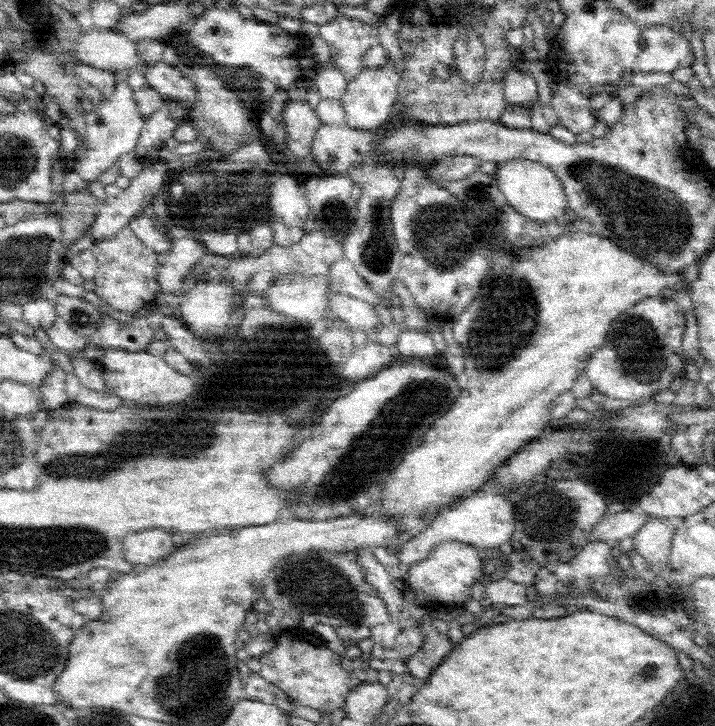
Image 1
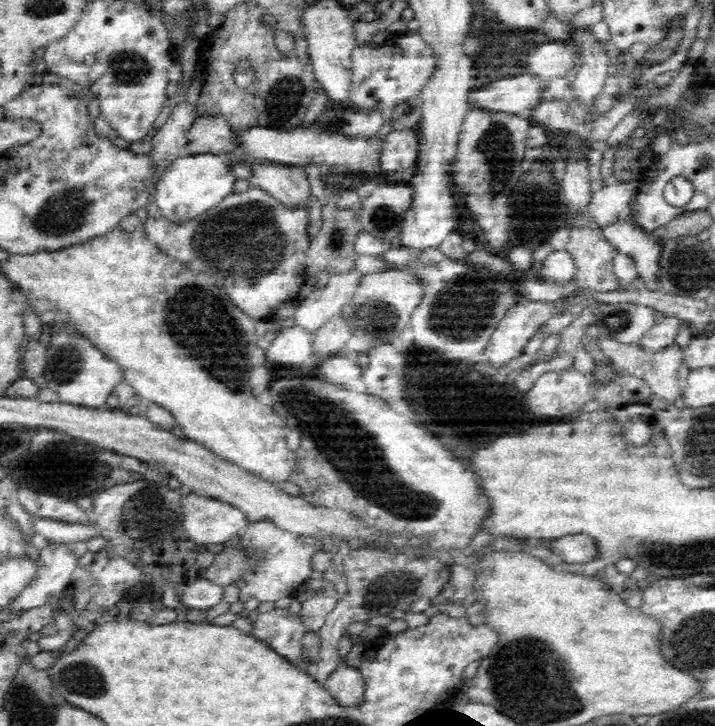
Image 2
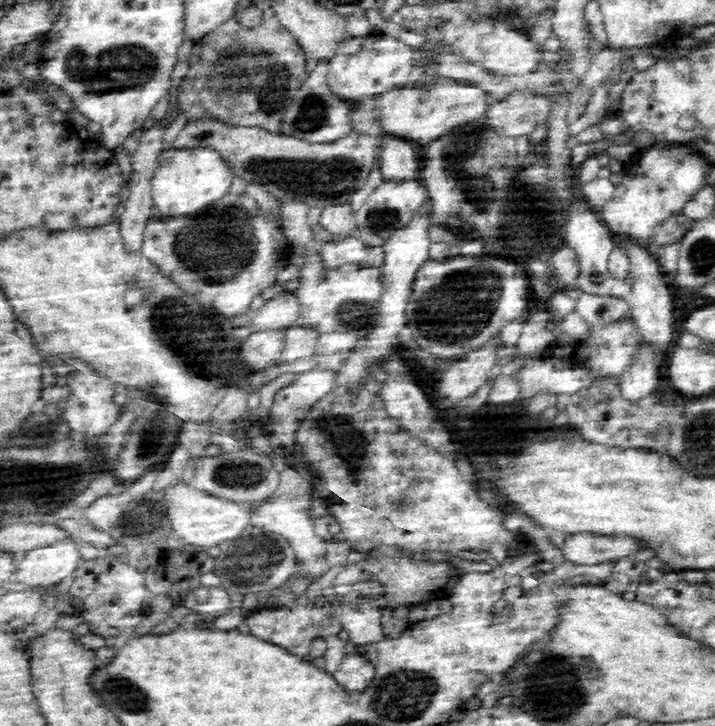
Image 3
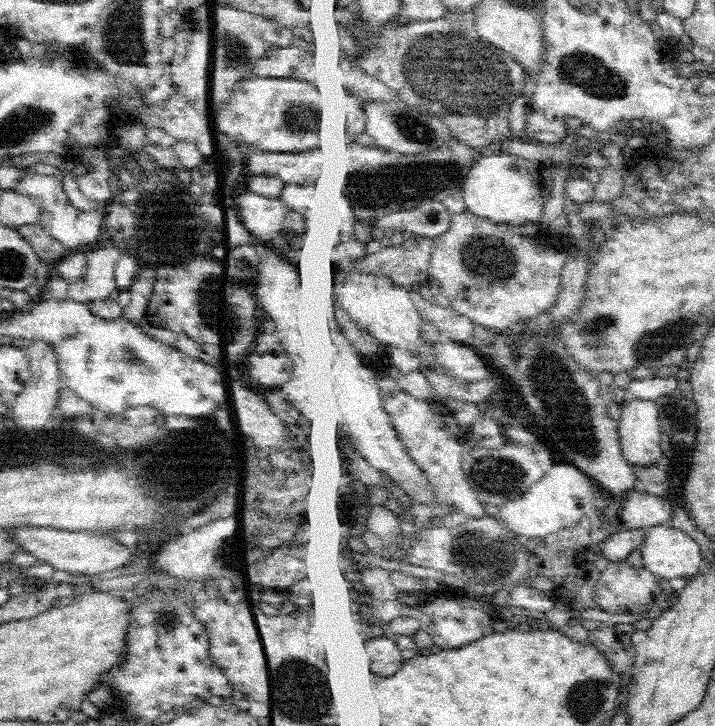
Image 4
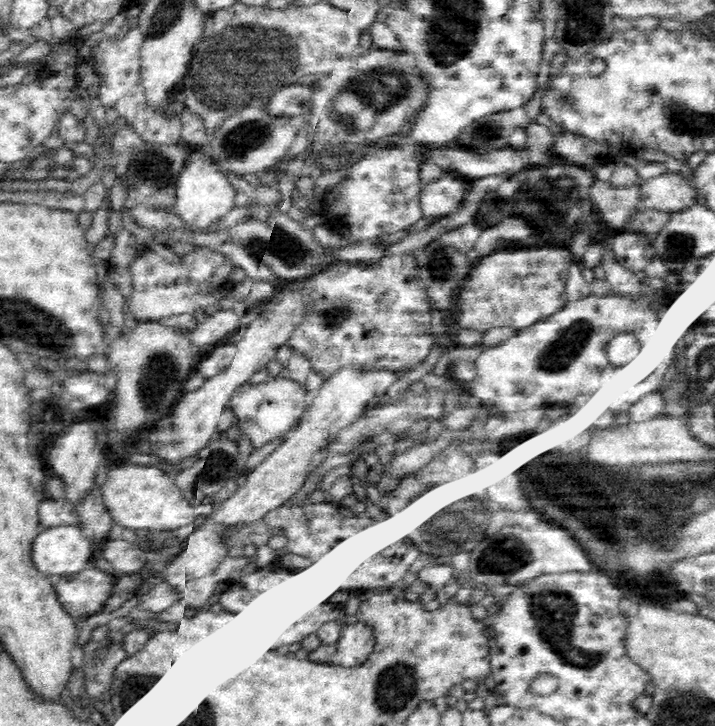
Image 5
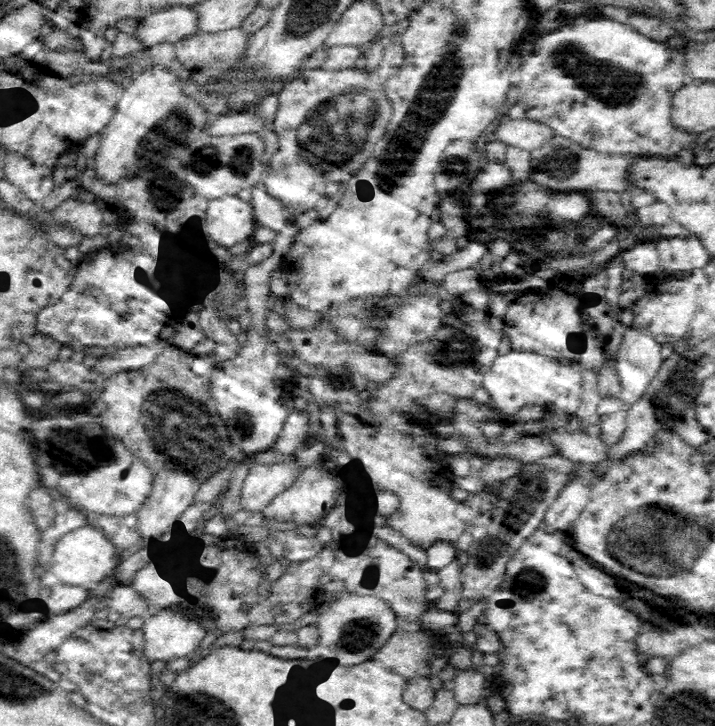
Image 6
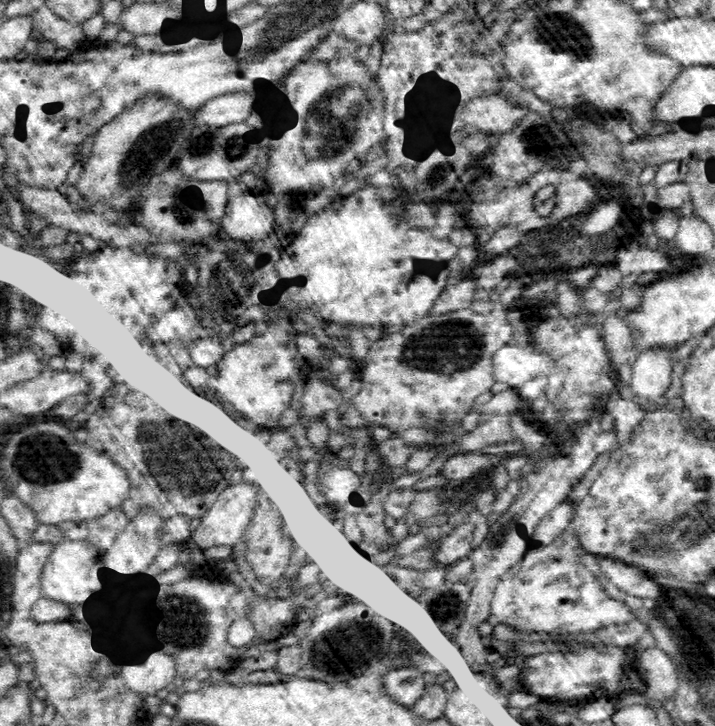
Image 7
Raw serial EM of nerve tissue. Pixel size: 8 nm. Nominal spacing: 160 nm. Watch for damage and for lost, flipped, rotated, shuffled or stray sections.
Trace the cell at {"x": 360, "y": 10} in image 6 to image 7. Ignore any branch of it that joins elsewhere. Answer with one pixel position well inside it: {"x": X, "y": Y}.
{"x": 366, "y": 20}

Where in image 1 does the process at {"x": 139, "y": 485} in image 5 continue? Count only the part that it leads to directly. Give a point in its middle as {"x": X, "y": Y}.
{"x": 484, "y": 521}

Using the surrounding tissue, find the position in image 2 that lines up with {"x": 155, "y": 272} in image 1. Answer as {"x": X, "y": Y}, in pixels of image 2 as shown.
{"x": 559, "y": 272}

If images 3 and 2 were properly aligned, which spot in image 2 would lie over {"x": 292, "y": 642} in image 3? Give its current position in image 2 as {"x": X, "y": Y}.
{"x": 281, "y": 638}

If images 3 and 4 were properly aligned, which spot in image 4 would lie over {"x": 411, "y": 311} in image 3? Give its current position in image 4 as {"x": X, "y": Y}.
{"x": 264, "y": 317}

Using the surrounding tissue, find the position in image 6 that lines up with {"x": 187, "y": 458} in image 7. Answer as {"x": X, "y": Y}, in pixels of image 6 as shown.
{"x": 196, "y": 447}

